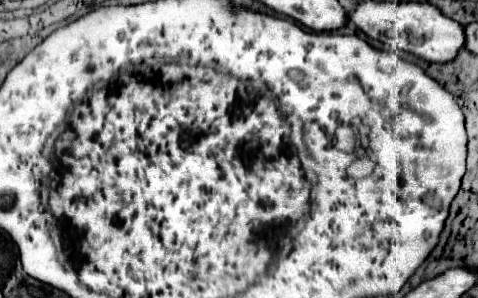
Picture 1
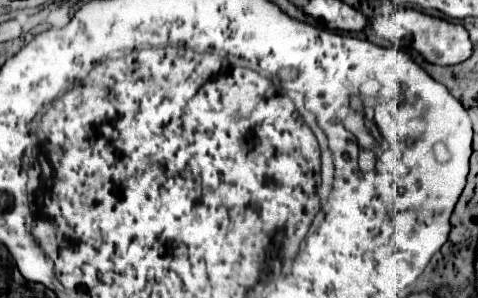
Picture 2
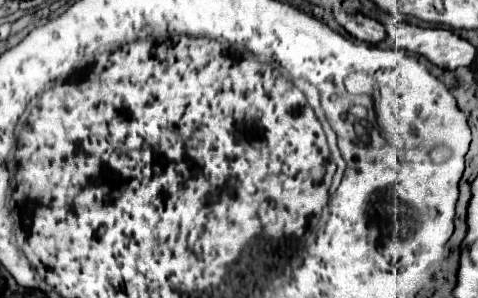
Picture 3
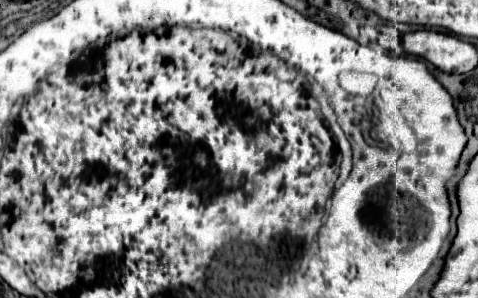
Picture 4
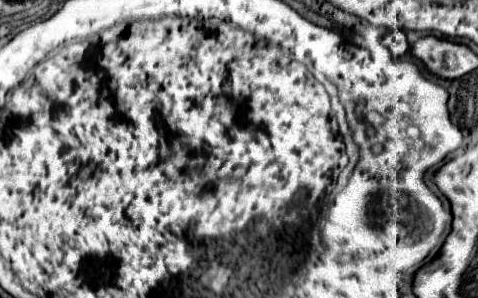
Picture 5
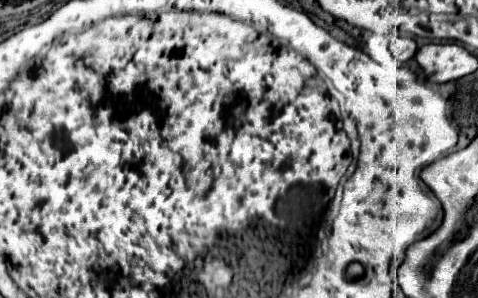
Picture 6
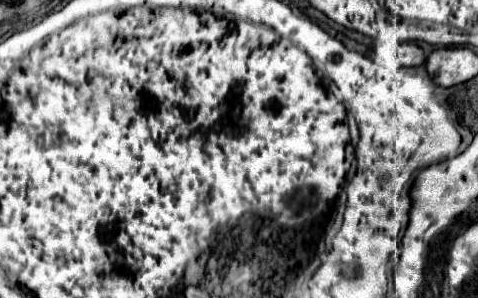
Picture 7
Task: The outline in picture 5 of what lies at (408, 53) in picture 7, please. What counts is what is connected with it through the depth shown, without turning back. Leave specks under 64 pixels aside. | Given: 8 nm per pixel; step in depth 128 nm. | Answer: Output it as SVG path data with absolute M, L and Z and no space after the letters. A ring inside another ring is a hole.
M390 30L386 36L382 36L382 44L392 52L394 58L404 56L408 52L408 48L410 48L402 30Z

